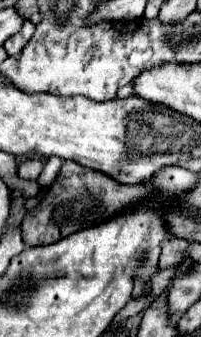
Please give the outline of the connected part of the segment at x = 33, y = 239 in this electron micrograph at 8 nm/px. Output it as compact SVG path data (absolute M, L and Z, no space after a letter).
M65 161L55 183L49 187L49 193L41 199L37 209L29 211L19 229L23 231L23 241L29 247L39 247L39 245L51 245L57 243L59 239L85 229L87 225L101 223L115 213L131 207L133 203L141 201L145 197L145 187L141 185L119 185L115 179L109 179L107 175L87 169L83 165L77 165L75 161Z

